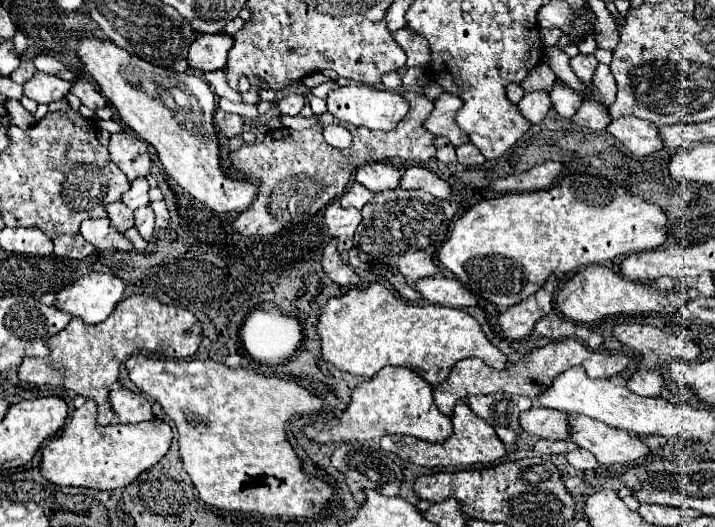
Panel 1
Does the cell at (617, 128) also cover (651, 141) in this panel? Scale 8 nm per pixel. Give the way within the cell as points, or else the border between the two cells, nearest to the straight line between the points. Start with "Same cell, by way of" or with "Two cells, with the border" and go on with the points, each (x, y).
Same cell, by way of (647, 143)

